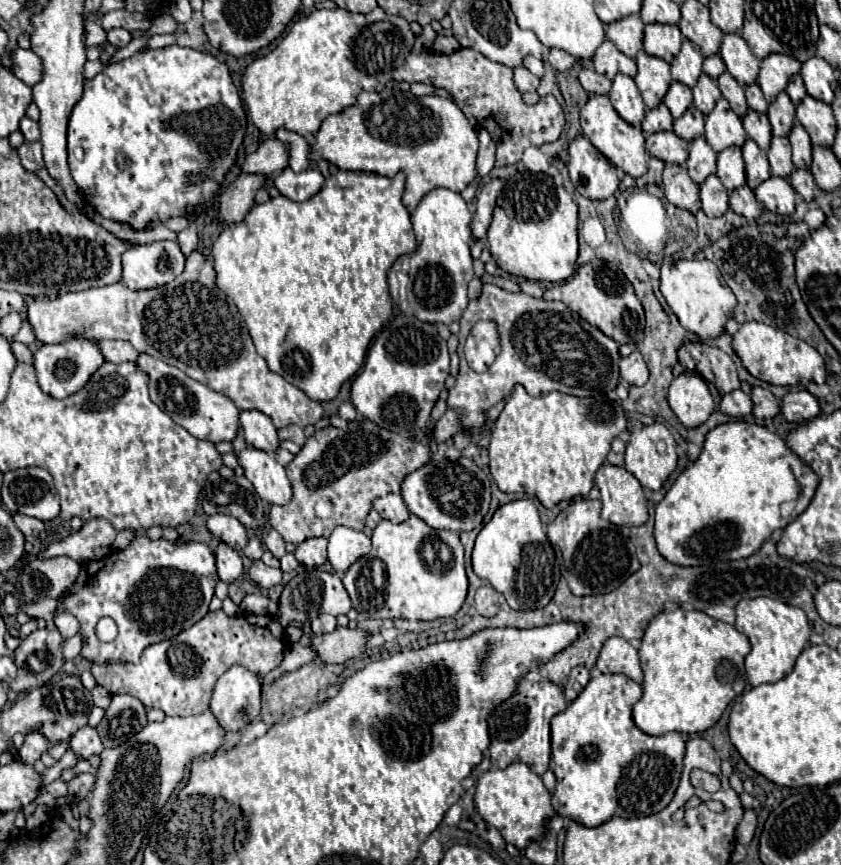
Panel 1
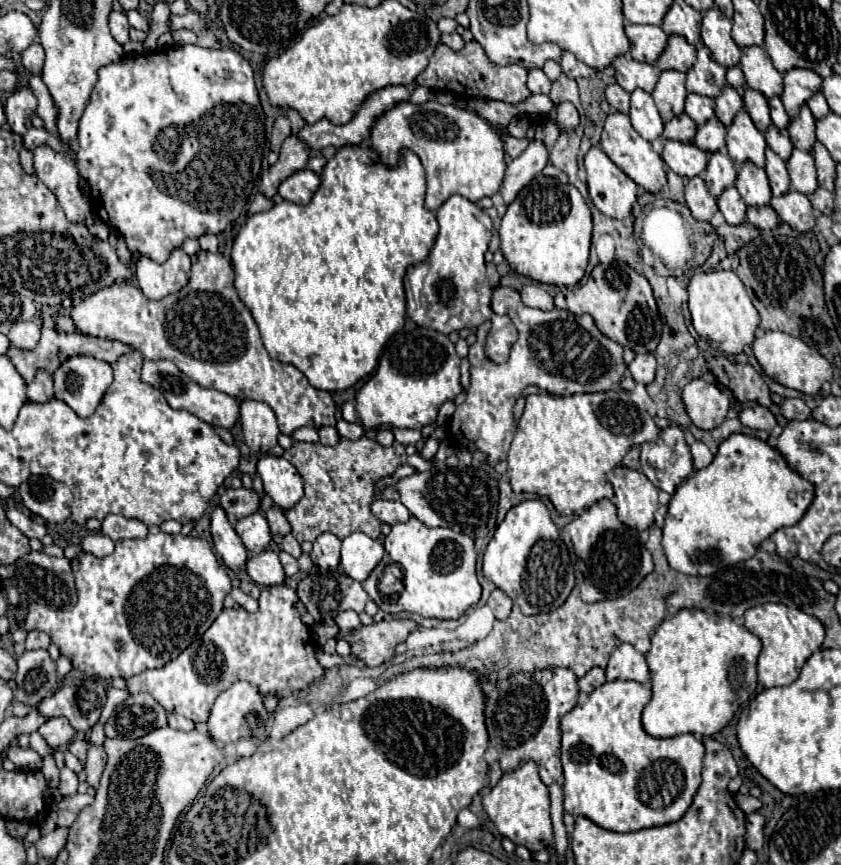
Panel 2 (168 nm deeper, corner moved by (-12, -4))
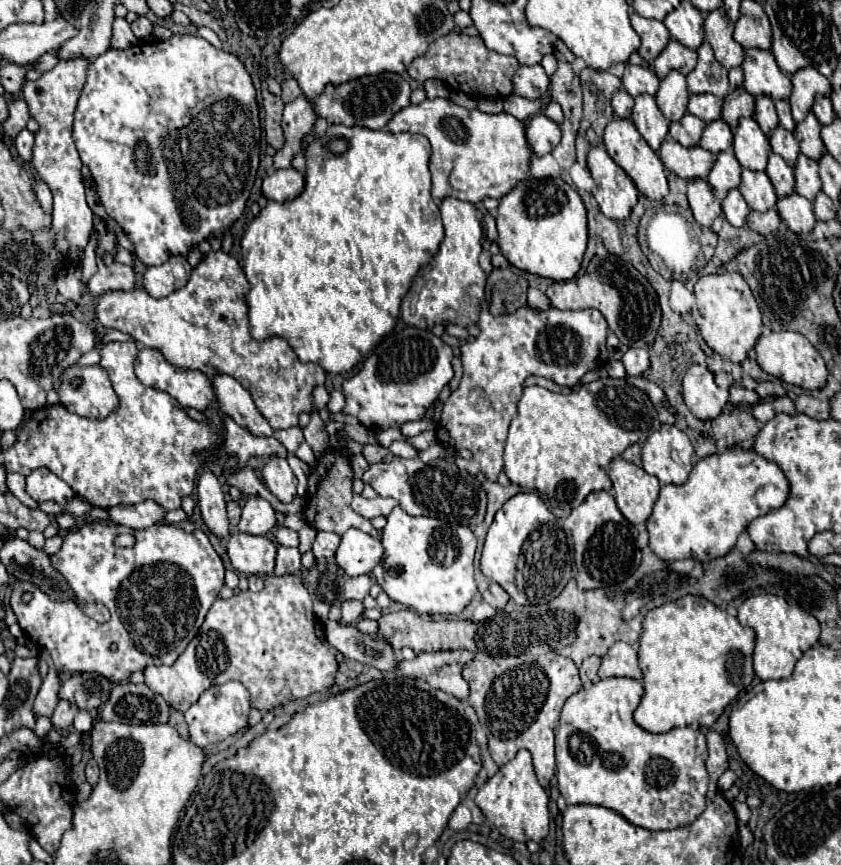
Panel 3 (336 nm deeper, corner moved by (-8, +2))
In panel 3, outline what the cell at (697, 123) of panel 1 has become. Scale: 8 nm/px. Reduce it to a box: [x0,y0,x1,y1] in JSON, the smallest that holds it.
[699,118,733,154]

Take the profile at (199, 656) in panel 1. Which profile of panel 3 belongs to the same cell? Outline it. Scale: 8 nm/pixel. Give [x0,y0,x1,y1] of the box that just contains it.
[145,574,337,714]

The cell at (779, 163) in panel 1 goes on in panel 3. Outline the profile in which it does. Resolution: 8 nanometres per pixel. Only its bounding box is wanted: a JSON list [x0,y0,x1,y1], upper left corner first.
[795,154,821,200]

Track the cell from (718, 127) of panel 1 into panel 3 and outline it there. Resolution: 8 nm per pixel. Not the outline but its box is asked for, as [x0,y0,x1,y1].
[735,118,771,170]

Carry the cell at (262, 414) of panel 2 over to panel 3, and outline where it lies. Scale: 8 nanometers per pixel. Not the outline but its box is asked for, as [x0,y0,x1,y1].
[211,374,273,436]

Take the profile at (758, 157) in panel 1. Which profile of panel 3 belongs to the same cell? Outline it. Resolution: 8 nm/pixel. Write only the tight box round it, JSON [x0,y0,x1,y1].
[765,154,795,198]

